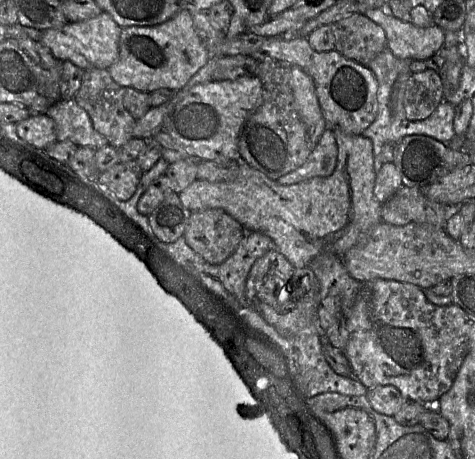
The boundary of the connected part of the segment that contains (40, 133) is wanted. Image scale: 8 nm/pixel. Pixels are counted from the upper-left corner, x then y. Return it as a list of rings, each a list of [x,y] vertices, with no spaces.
[[[47,114],[28,117],[17,123],[16,131],[21,139],[41,149],[57,141],[55,123]]]

